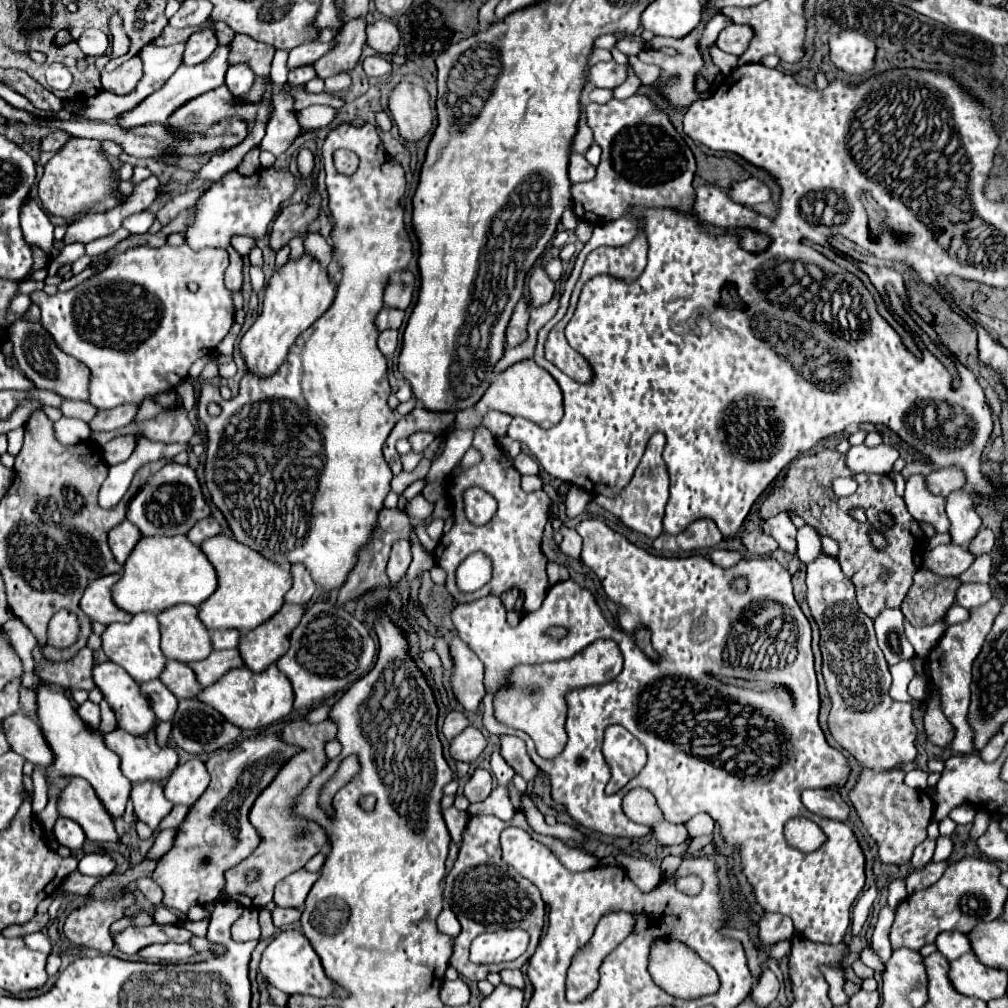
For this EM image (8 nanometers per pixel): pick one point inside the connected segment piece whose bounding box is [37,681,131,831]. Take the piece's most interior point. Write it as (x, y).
(79, 752)

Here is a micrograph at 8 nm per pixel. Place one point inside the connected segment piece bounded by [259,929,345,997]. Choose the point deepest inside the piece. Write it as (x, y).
(289, 963)

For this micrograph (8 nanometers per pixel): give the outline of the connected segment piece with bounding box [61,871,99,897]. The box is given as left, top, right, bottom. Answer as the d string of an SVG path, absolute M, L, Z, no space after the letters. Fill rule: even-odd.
M73 871L73 875L69 875L69 879L65 879L65 883L61 885L65 891L69 891L69 893L77 893L77 895L83 895L83 897L87 897L89 895L89 891L91 891L91 887L97 883L99 879L95 879L95 877L85 877L85 875L81 875L79 871Z

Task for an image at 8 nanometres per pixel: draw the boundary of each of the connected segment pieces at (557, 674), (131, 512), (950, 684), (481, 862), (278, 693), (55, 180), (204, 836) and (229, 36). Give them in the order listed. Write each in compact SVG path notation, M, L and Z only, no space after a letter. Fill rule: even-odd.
M597 639L587 645L583 651L573 655L571 659L563 659L547 665L519 665L513 667L509 675L510 685L495 693L497 705L497 721L515 729L525 731L533 737L537 753L545 759L559 755L567 743L565 735L565 691L585 685L601 685L613 681L623 669L623 655L615 641ZM533 691L533 693L529 693Z
M167 463L139 489L127 509L127 521L131 521L143 535L179 535L187 533L193 523L207 517L211 511L203 499L201 485L195 471L189 465Z
M997 599L987 601L981 607L975 607L969 611L969 619L965 623L957 623L947 627L943 637L939 639L937 647L929 653L927 665L931 669L931 681L941 689L941 701L943 701L943 713L955 727L955 737L949 745L953 753L971 753L973 751L973 731L969 731L967 725L967 707L969 707L969 685L971 685L971 665L975 657L979 655L987 633L993 627L995 617L1001 611L1001 603Z
M521 811L515 813L515 817L511 821L501 821L497 817L485 817L485 815L473 815L467 821L467 827L463 831L463 841L461 841L461 849L457 855L457 861L451 869L451 873L445 877L445 899L449 901L453 913L457 915L459 923L461 923L461 933L455 937L455 949L451 955L449 965L453 965L461 975L465 975L471 981L481 981L487 977L489 971L501 971L503 965L475 965L469 961L469 945L471 941L477 937L477 933L483 931L497 931L497 929L511 929L511 927L519 927L525 929L531 935L531 943L525 951L525 955L521 955L517 959L517 969L523 967L531 955L535 953L535 947L539 943L541 931L543 931L543 917L545 917L545 903L541 899L541 893L537 891L537 887L527 881L525 877L521 877L513 867L509 867L507 863L503 863L501 859L501 849L499 849L499 833L509 827L521 827L527 833L533 835L533 839L537 839L539 843L545 843L547 847L553 849L553 853L559 857L559 861L569 869L569 871L585 871L585 869L593 869L597 867L599 859L593 857L591 853L587 853L581 847L569 847L563 841L555 839L555 837L543 837L539 833L535 833L527 821L525 815Z
M245 665L233 671L227 671L213 687L205 687L195 699L217 709L225 719L239 729L263 729L275 721L285 719L293 711L293 689L289 679L277 669L277 665L269 665L261 673L249 671Z
M69 139L69 143L45 165L45 173L39 179L37 187L43 207L51 215L59 217L71 217L83 209L89 209L89 213L107 211L109 207L117 205L117 201L113 199L117 185L111 177L111 167L105 161L105 153L101 151L101 143L95 139Z
M257 733L243 739L233 749L215 751L205 761L211 783L191 805L175 835L173 847L157 861L151 875L163 889L165 907L187 913L193 905L209 905L217 899L225 885L225 871L249 857L261 841L255 827L249 823L249 811L257 795L271 785L277 771L281 771L281 767L299 751L303 749L287 743L279 733Z
M217 22L215 24L215 31L219 45L230 44L235 36L235 32L224 22Z

